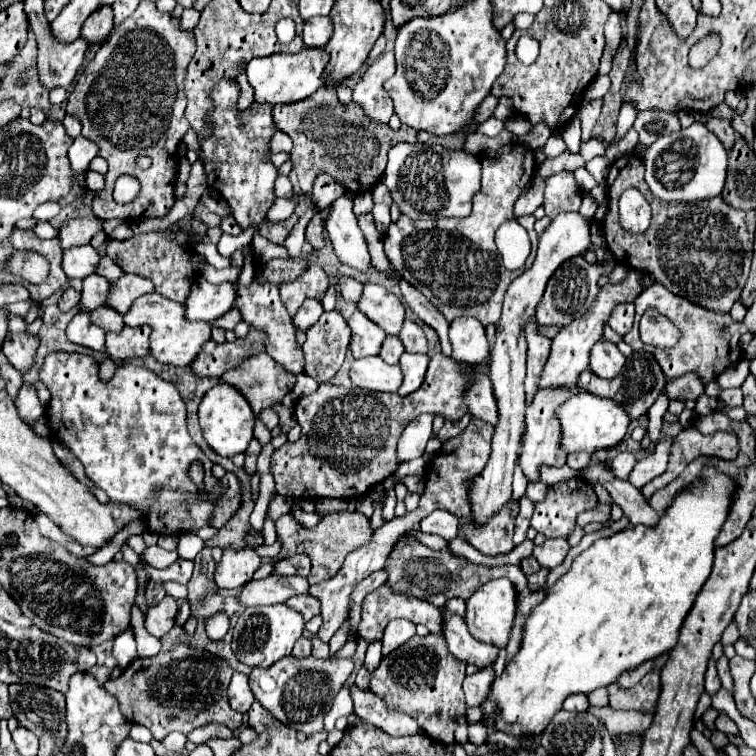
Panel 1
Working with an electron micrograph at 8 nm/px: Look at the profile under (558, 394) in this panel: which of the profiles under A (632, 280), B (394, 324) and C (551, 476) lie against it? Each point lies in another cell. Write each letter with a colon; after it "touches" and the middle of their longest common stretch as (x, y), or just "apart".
A: touches (557, 386)
B: apart
C: touches (549, 466)

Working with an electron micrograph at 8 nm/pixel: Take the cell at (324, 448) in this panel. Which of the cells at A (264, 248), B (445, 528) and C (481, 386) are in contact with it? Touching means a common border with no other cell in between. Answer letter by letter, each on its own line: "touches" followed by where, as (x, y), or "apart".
A: apart
B: apart
C: touches (464, 399)

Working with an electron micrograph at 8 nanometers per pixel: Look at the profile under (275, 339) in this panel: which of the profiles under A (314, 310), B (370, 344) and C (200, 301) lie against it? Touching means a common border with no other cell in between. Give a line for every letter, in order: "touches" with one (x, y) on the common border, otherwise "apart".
A: touches (293, 324)
B: apart
C: touches (236, 295)

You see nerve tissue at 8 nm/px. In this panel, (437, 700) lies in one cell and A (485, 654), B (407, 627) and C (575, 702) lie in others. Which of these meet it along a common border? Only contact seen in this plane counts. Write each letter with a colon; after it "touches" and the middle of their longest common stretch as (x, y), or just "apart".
A: touches (451, 652)
B: touches (400, 645)
C: apart

